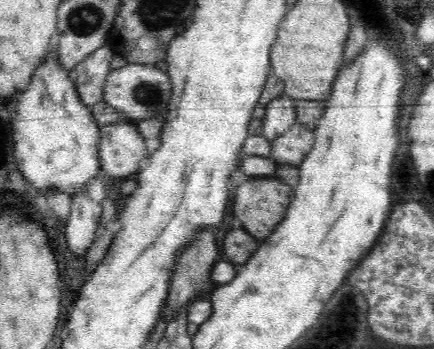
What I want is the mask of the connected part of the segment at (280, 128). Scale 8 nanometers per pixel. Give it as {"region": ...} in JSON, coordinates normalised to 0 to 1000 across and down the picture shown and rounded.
{"region":[[[650,269],[611,304],[601,387],[613,401],[627,404],[654,384],[682,350],[680,284]]]}

